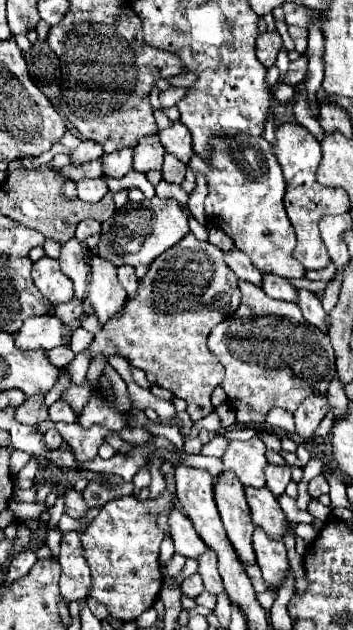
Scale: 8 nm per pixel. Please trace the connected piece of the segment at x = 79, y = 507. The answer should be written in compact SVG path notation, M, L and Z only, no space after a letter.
M68 486L68 488L62 490L62 498L64 498L64 502L66 502L64 512L66 512L68 516L72 516L72 518L82 518L82 516L86 514L88 508L86 508L86 504L84 504L84 500L82 500L82 494L76 492L72 486Z

